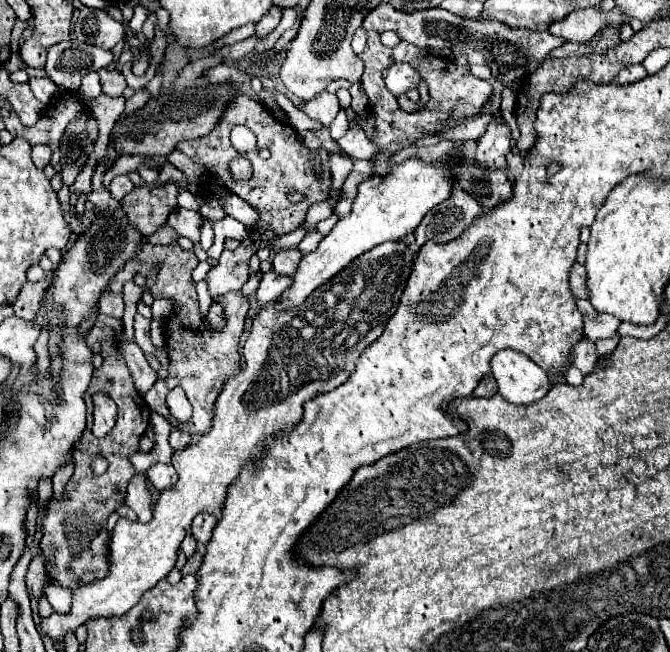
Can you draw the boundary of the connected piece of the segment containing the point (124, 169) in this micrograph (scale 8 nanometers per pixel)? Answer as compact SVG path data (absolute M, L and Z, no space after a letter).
M130 155L130 157L120 157L120 159L114 163L113 167L110 168L110 171L104 175L103 184L105 187L108 187L116 175L128 175L130 171L136 171L140 163L142 163L142 157L134 157L134 155Z

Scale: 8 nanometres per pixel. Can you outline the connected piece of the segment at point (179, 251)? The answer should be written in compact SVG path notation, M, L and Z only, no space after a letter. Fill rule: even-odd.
M144 241L138 249L138 255L128 261L128 265L124 269L120 269L120 273L116 273L116 277L134 277L136 273L144 273L148 275L148 271L152 269L152 259L162 259L162 269L158 271L158 281L150 287L154 299L168 299L174 303L174 311L172 315L164 321L164 335L166 335L166 347L170 353L170 363L168 363L168 379L166 381L156 381L152 385L152 389L144 395L144 401L148 403L148 407L156 413L160 413L164 419L168 419L168 423L180 431L188 431L190 435L204 435L208 433L210 425L212 425L212 407L216 397L220 395L220 391L224 389L224 383L236 375L240 371L240 355L238 355L238 341L244 329L244 319L248 313L248 297L242 295L240 291L236 293L226 293L224 297L216 297L214 301L222 305L224 309L224 317L226 317L226 325L222 329L212 329L206 315L202 315L200 307L198 307L198 297L196 297L196 289L194 289L194 281L192 281L192 273L194 267L198 265L198 259L194 259L194 255L184 255L182 247L176 245L152 245L148 241ZM174 387L182 387L186 391L188 401L194 407L192 417L186 423L176 421L166 403L164 397L170 389Z

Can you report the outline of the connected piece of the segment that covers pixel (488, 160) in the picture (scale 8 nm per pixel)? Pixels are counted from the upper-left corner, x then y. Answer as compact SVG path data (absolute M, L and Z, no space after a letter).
M502 117L492 121L484 133L484 137L478 141L476 149L476 161L480 167L486 169L504 169L506 167L506 153L512 151L514 139L510 135L508 125Z

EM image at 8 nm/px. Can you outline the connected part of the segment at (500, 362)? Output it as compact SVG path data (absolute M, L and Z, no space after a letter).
M500 351L492 357L490 365L498 393L514 405L532 405L550 389L548 375L518 351Z

